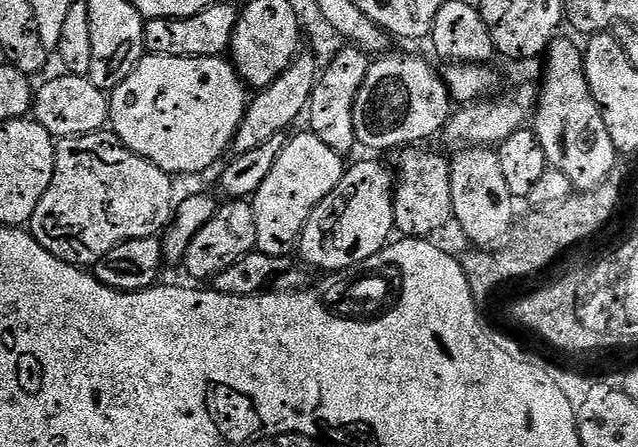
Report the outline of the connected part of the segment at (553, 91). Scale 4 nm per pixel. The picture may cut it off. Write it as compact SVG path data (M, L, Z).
M550 42L545 53L543 84L533 113L533 129L547 156L550 167L567 175L579 190L589 190L601 182L617 159L602 112L587 84L584 53L573 42Z

